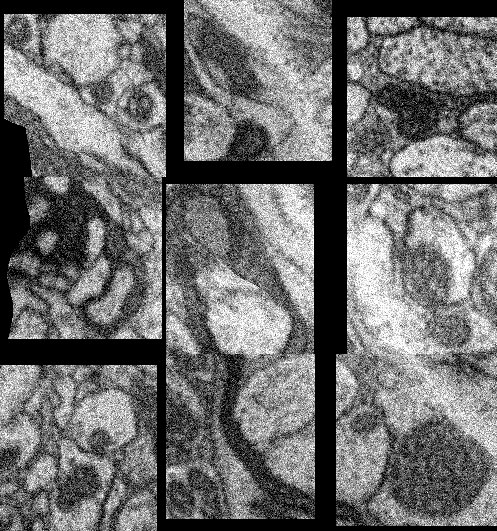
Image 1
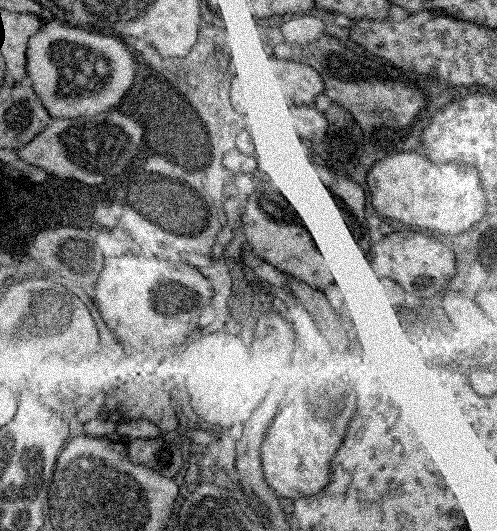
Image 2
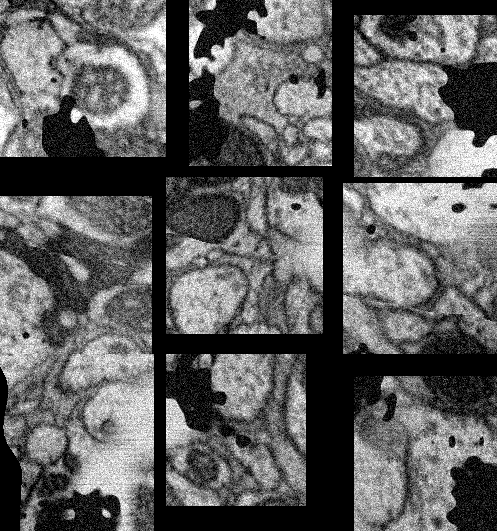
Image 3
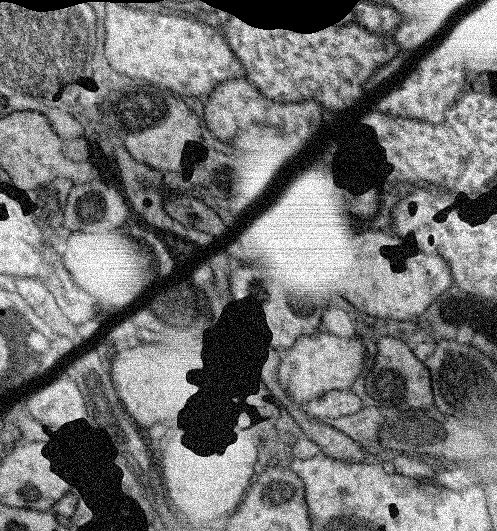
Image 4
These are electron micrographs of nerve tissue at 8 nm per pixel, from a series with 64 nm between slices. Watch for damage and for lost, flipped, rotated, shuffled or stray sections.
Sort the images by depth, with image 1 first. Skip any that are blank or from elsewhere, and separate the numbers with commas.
1, 4, 3, 2

